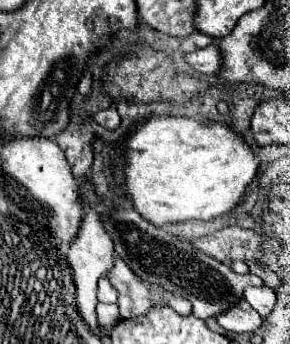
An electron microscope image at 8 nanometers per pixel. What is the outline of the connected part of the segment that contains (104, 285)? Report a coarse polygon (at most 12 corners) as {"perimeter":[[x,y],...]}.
{"perimeter":[[99,278],[99,302],[117,304],[119,292]]}

